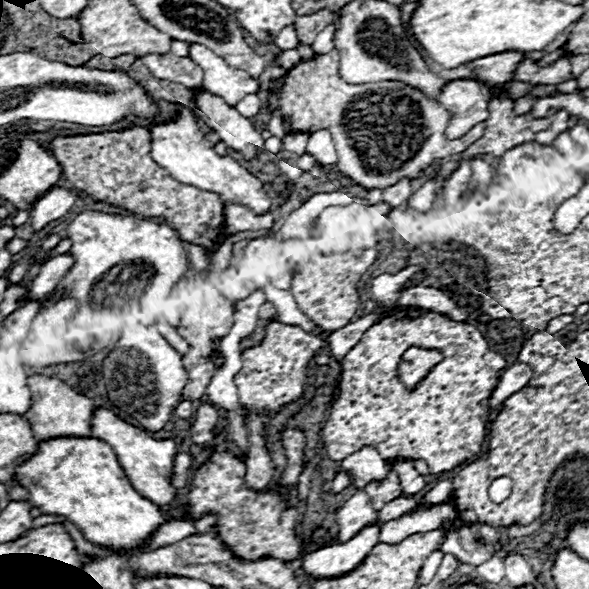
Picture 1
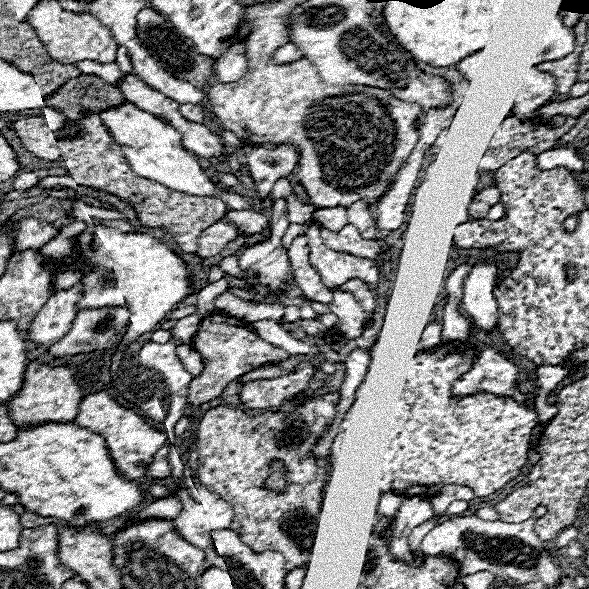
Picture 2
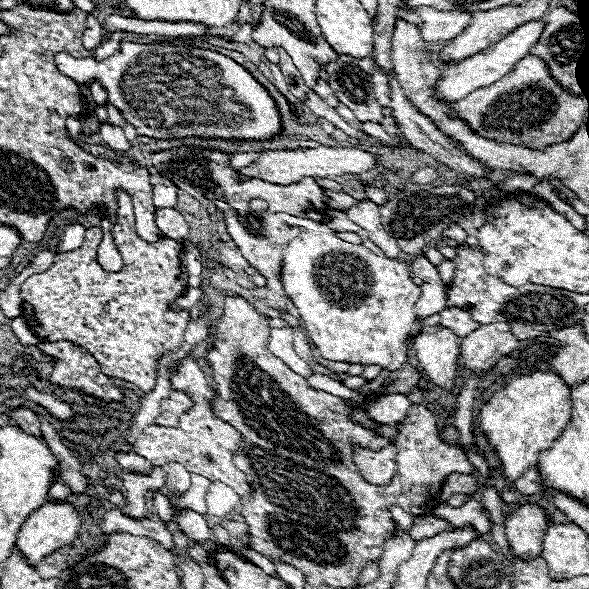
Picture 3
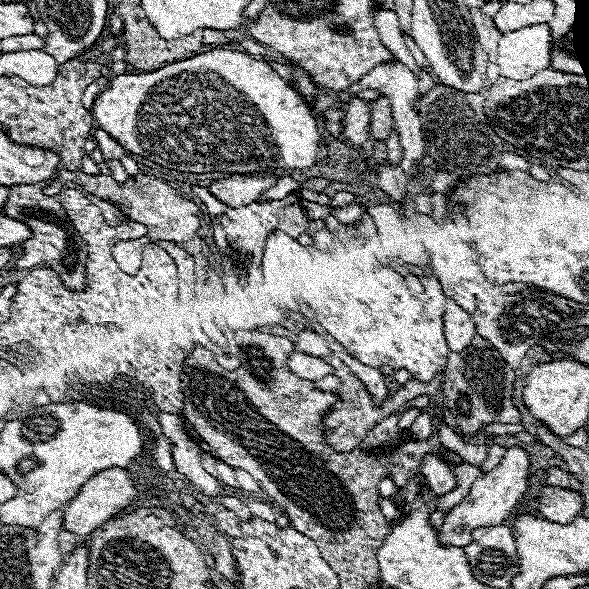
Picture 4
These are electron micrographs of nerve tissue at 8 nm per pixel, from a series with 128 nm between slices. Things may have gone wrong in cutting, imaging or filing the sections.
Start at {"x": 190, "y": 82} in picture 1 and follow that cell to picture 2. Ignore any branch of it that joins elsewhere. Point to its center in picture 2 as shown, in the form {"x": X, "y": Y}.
{"x": 111, "y": 73}

